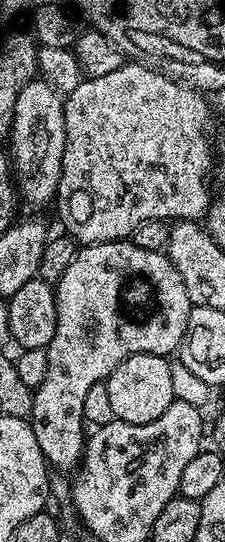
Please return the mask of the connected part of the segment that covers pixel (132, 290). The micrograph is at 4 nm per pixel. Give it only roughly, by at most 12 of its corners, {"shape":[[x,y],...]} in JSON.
{"shape":[[76,251],[30,425],[84,456],[82,400],[135,354],[172,356],[192,311],[167,253]]}

